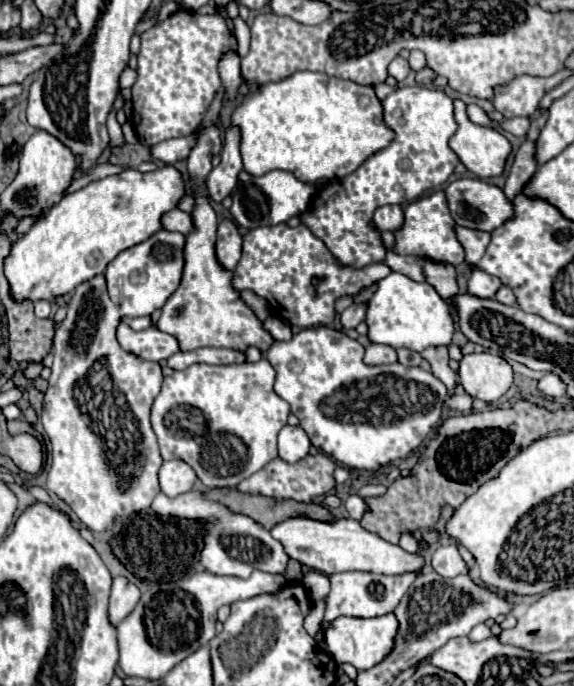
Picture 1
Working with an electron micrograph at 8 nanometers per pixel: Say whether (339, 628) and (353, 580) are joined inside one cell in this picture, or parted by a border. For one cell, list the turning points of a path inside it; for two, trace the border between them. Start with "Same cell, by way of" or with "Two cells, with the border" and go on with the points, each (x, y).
Two cells, with the border (323, 630), (326, 630), (334, 619), (341, 616), (376, 618), (382, 615), (394, 614)

